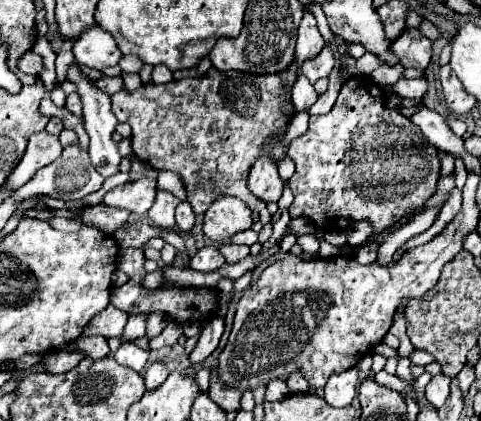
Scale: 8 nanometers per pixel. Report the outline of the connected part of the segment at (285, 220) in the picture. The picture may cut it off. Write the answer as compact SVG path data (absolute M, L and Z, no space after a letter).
M286 209L282 212L279 220L273 224L273 234L267 240L267 242L262 244L262 251L271 248L276 242L278 242L281 239L283 234L285 233L285 230L290 220L291 218L289 215L289 211L288 209Z

